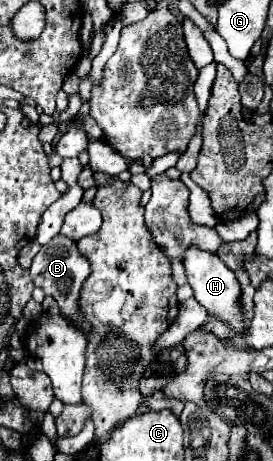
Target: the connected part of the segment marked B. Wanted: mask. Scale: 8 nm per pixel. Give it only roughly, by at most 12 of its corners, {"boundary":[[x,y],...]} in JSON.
{"boundary":[[54,237],[34,257],[30,275],[64,317],[80,319],[78,291],[88,261],[68,237]]}

